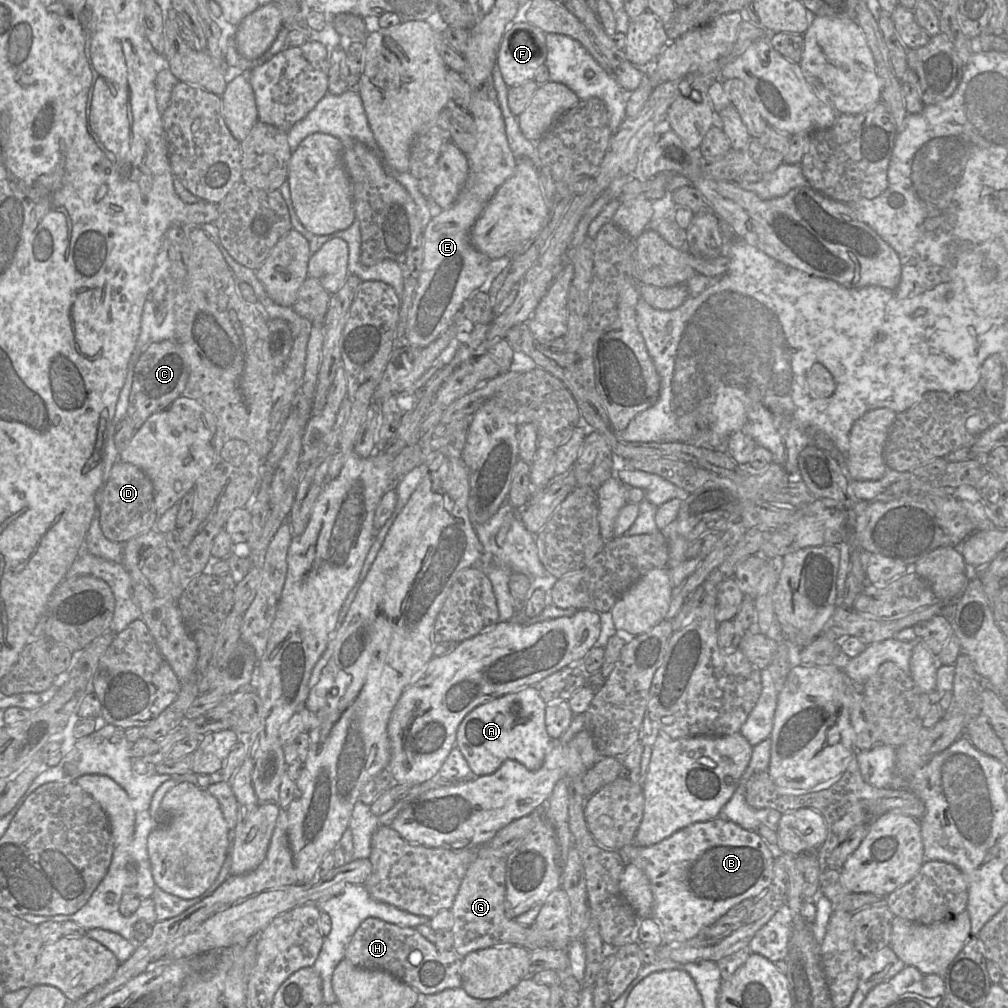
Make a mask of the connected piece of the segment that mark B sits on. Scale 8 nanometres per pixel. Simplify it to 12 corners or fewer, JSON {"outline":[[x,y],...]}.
{"outline":[[716,817],[626,845],[662,945],[700,935],[773,880],[756,831]]}

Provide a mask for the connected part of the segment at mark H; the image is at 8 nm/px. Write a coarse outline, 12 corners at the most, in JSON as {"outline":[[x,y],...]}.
{"outline":[[359,925],[344,959],[421,996],[462,986],[462,958],[416,928]]}

